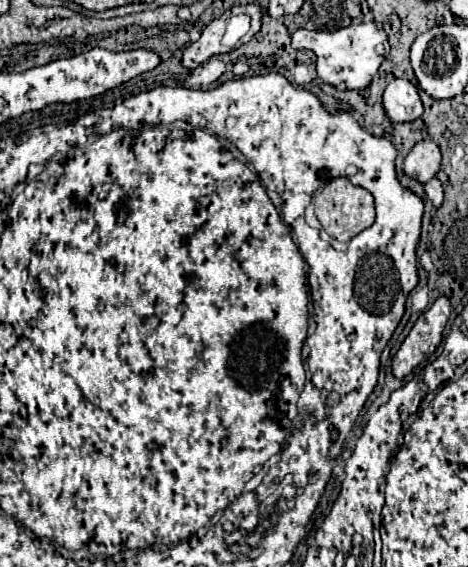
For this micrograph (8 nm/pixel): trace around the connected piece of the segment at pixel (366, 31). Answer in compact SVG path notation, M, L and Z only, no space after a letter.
M361 23L361 25L353 25L333 33L297 29L291 35L291 45L315 51L317 75L321 77L323 83L329 83L339 91L367 89L373 75L377 73L379 65L385 61L385 55L387 55L387 35L379 27L379 23Z

